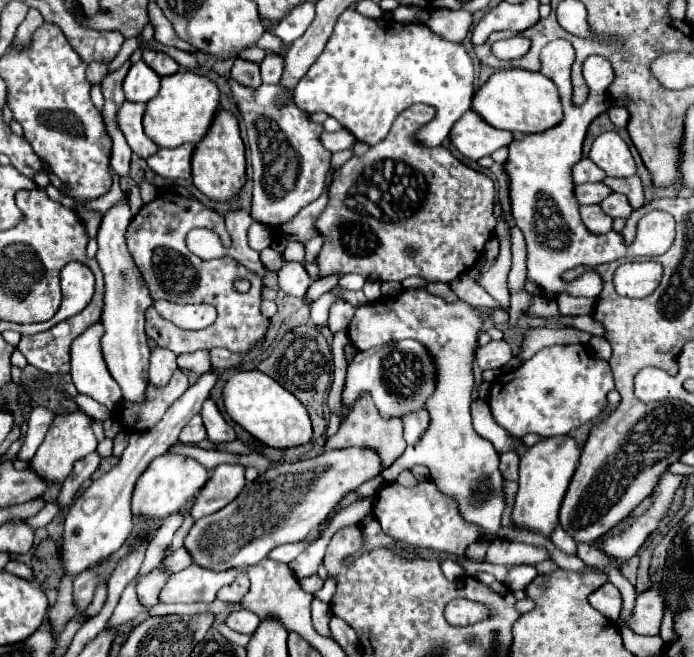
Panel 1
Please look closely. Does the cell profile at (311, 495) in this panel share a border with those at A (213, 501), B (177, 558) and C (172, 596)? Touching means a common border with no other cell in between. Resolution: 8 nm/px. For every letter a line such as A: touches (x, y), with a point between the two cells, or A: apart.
A: touches (223, 506)
B: touches (190, 553)
C: touches (217, 570)

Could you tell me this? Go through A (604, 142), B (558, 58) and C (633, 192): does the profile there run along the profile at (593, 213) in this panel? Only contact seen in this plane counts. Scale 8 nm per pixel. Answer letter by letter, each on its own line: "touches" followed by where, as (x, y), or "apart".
A: apart
B: touches (586, 226)
C: apart

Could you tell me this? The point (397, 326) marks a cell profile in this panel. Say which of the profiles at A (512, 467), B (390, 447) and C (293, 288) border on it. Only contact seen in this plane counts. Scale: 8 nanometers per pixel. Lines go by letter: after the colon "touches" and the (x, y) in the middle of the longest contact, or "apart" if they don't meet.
A: touches (498, 467)
B: touches (397, 458)
C: apart

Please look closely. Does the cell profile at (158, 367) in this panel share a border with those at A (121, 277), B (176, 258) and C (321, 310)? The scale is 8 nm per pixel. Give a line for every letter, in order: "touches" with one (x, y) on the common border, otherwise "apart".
A: touches (148, 366)
B: touches (168, 349)
C: apart

